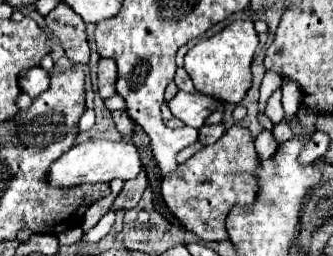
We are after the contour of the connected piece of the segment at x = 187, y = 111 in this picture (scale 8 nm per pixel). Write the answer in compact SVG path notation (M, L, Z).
M179 91L171 101L169 101L169 109L171 113L181 119L185 125L201 129L203 121L213 113L217 101L203 95L203 93L185 93Z

